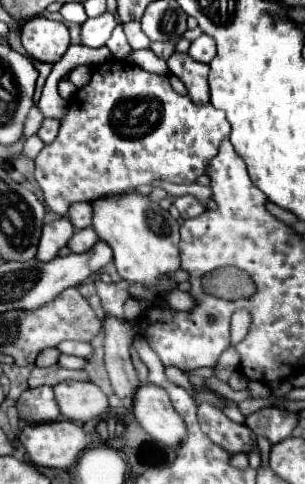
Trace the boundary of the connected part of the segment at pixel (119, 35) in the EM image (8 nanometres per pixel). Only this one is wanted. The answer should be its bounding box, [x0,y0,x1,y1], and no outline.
[105,26,133,62]

